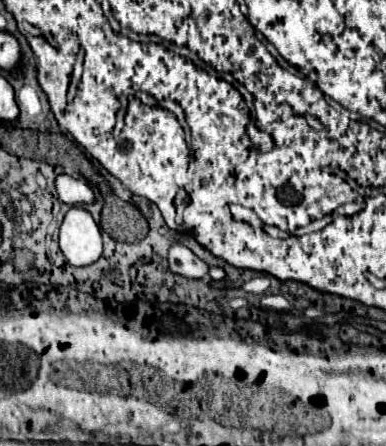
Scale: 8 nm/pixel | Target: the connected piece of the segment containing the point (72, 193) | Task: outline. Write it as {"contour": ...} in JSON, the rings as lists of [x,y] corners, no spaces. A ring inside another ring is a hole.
{"contour":[[[61,174],[57,176],[57,194],[59,194],[59,200],[69,204],[69,206],[79,206],[79,204],[93,204],[95,202],[95,192],[93,188],[83,182],[83,180],[75,180],[73,176],[67,176],[67,174]]]}

